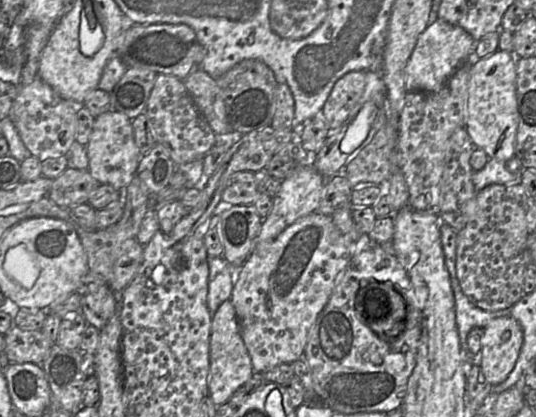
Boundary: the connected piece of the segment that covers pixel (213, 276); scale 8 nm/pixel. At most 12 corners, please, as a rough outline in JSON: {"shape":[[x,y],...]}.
{"shape":[[208,256],[207,307],[212,320],[232,297],[236,271]]}

